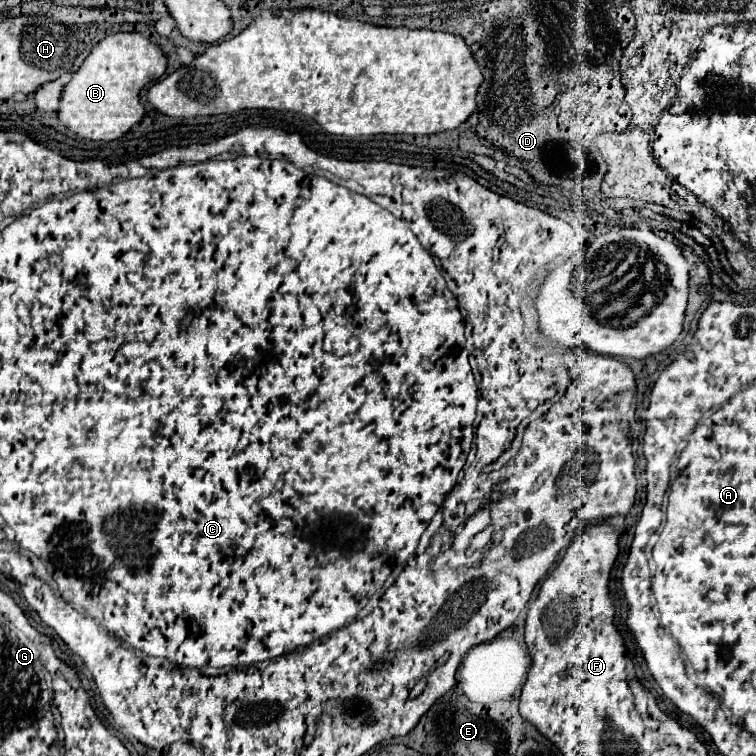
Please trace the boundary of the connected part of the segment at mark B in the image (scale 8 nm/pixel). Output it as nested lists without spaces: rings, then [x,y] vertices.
[[[118,32],[102,38],[64,86],[58,120],[74,134],[88,140],[116,140],[144,116],[138,94],[166,72],[162,50],[138,32]]]

